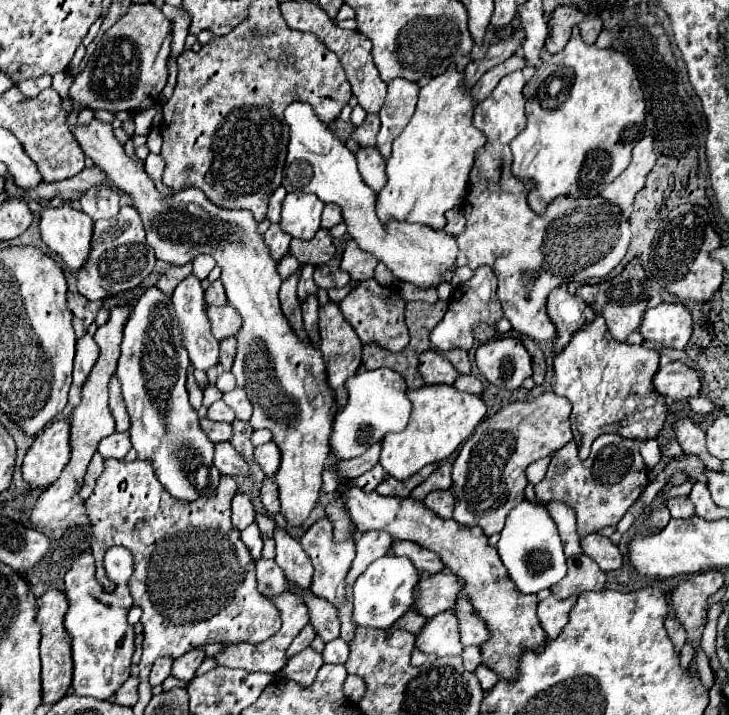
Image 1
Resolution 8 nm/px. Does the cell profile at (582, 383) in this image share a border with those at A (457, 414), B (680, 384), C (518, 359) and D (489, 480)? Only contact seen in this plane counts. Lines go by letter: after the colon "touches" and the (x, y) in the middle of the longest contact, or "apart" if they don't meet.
A: apart
B: touches (653, 385)
C: apart
D: touches (570, 412)

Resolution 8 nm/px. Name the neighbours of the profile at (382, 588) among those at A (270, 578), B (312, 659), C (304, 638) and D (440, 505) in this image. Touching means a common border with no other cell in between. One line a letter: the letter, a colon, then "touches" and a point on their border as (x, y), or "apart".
A: apart
B: apart
C: apart
D: apart

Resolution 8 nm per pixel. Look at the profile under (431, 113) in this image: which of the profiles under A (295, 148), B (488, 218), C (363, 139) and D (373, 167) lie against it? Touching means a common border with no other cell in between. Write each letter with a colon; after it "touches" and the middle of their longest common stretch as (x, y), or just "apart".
A: touches (401, 222)
B: touches (474, 152)
C: apart
D: touches (385, 177)

